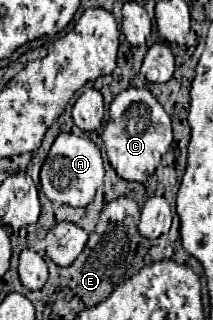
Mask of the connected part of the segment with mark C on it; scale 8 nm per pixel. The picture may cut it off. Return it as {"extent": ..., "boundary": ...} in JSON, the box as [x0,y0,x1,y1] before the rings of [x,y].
{"extent":[103,88,173,182],"boundary":[[[147,88],[123,90],[111,102],[109,122],[103,130],[103,142],[107,158],[117,176],[127,182],[147,182],[161,162],[161,156],[173,142],[171,118]]]}

